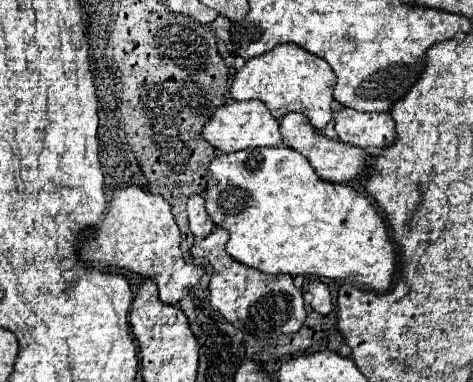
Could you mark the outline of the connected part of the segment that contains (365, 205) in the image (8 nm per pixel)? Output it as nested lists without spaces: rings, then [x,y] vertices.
[[[290,147],[244,149],[228,155],[218,155],[208,167],[206,211],[212,221],[230,233],[226,253],[236,261],[254,267],[262,273],[316,275],[328,279],[350,279],[378,293],[390,289],[396,271],[396,249],[384,225],[384,219],[368,197],[350,185],[336,185],[320,179],[308,159]]]

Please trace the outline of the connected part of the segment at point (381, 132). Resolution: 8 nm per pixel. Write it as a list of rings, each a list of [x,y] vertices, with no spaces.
[[[344,107],[336,115],[336,133],[344,143],[380,151],[396,141],[396,123],[390,113],[362,113]]]

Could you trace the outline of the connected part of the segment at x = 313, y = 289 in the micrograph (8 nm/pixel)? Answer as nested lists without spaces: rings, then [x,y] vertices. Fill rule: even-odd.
[[[312,279],[308,283],[308,293],[312,295],[312,309],[322,313],[322,315],[328,315],[332,309],[334,309],[334,303],[332,303],[332,295],[330,295],[330,289],[326,283],[322,283],[320,279]]]

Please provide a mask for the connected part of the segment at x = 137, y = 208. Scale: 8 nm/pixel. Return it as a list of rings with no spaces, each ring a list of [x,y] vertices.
[[[126,185],[126,187],[120,187],[114,191],[106,215],[102,217],[100,225],[96,229],[92,229],[88,237],[84,237],[78,251],[84,261],[88,261],[96,267],[124,267],[134,273],[140,273],[142,277],[154,279],[158,285],[158,291],[160,291],[160,299],[170,305],[178,303],[182,299],[182,295],[190,289],[190,283],[198,283],[198,279],[204,273],[204,269],[200,265],[192,265],[182,259],[180,231],[174,221],[170,203],[162,195],[152,195],[152,191],[142,189],[138,185]]]

